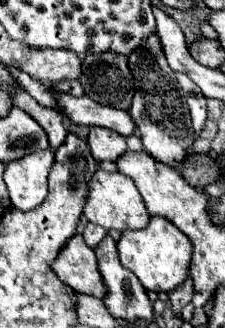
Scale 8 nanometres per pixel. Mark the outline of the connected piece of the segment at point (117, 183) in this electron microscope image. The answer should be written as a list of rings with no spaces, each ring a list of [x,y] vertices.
[[[98,170],[92,180],[88,182],[88,196],[86,196],[86,206],[84,206],[84,216],[92,222],[98,224],[106,230],[140,230],[146,228],[150,214],[144,208],[142,196],[138,194],[136,186],[132,186],[132,180],[118,174],[118,172],[106,172]]]

